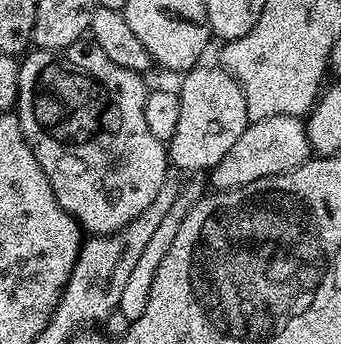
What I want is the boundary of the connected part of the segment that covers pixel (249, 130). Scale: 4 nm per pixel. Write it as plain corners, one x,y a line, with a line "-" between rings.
282,115
265,117
248,122
245,133
237,137
233,149
221,157
221,161
209,172
209,183
215,191
228,191
249,185
253,181
283,175
294,167
300,167
312,158
311,142
307,136
307,124
300,116

